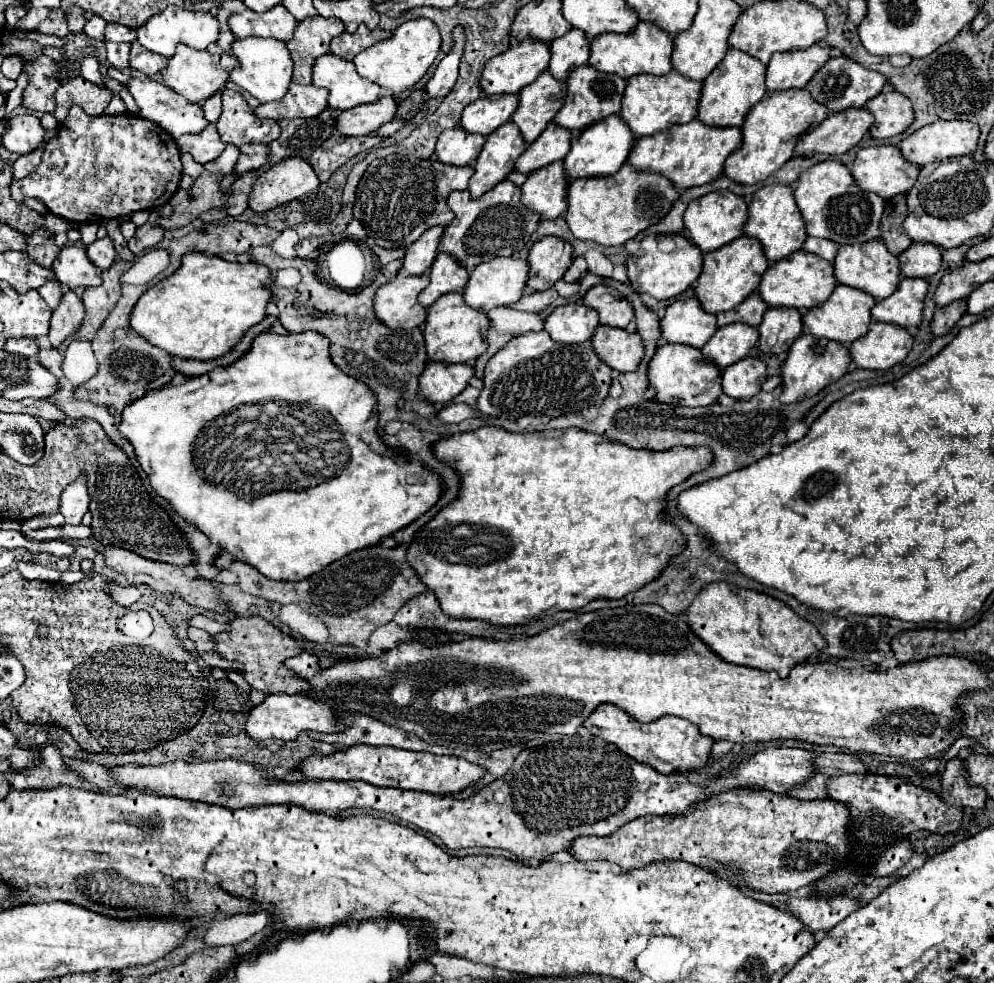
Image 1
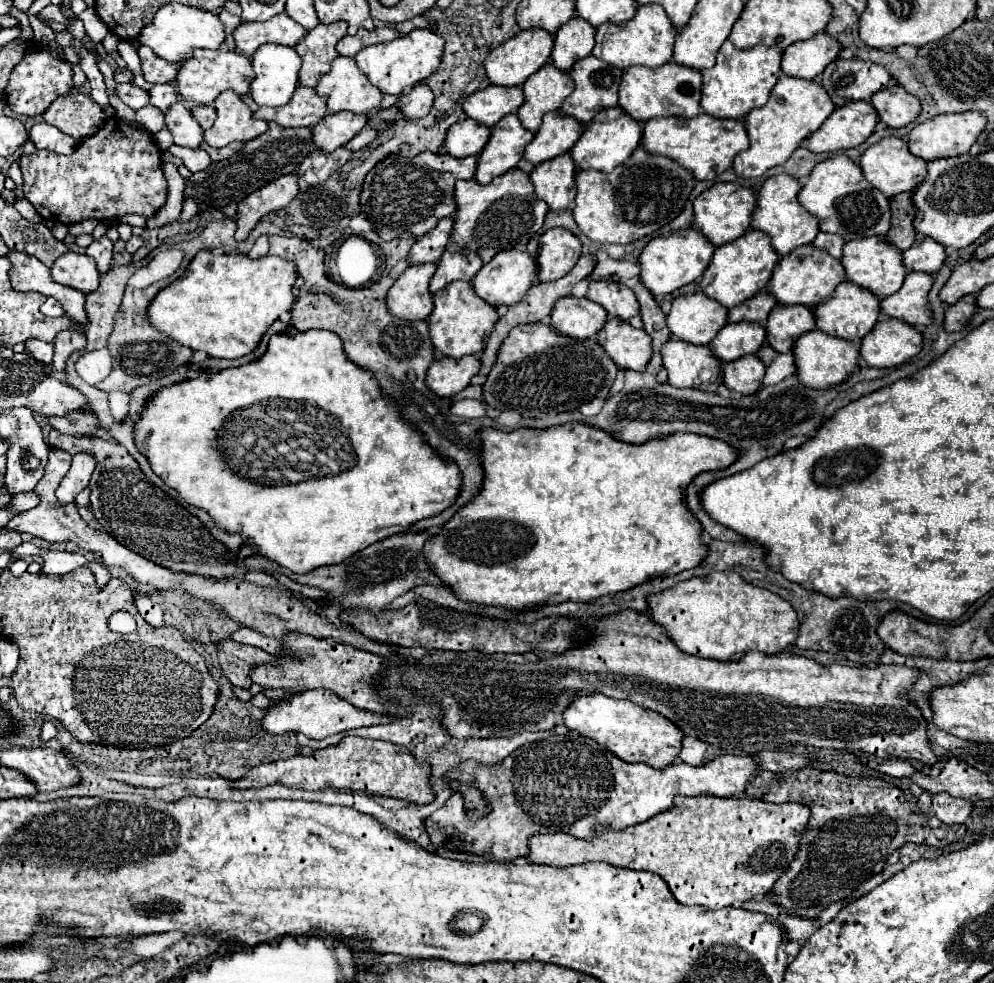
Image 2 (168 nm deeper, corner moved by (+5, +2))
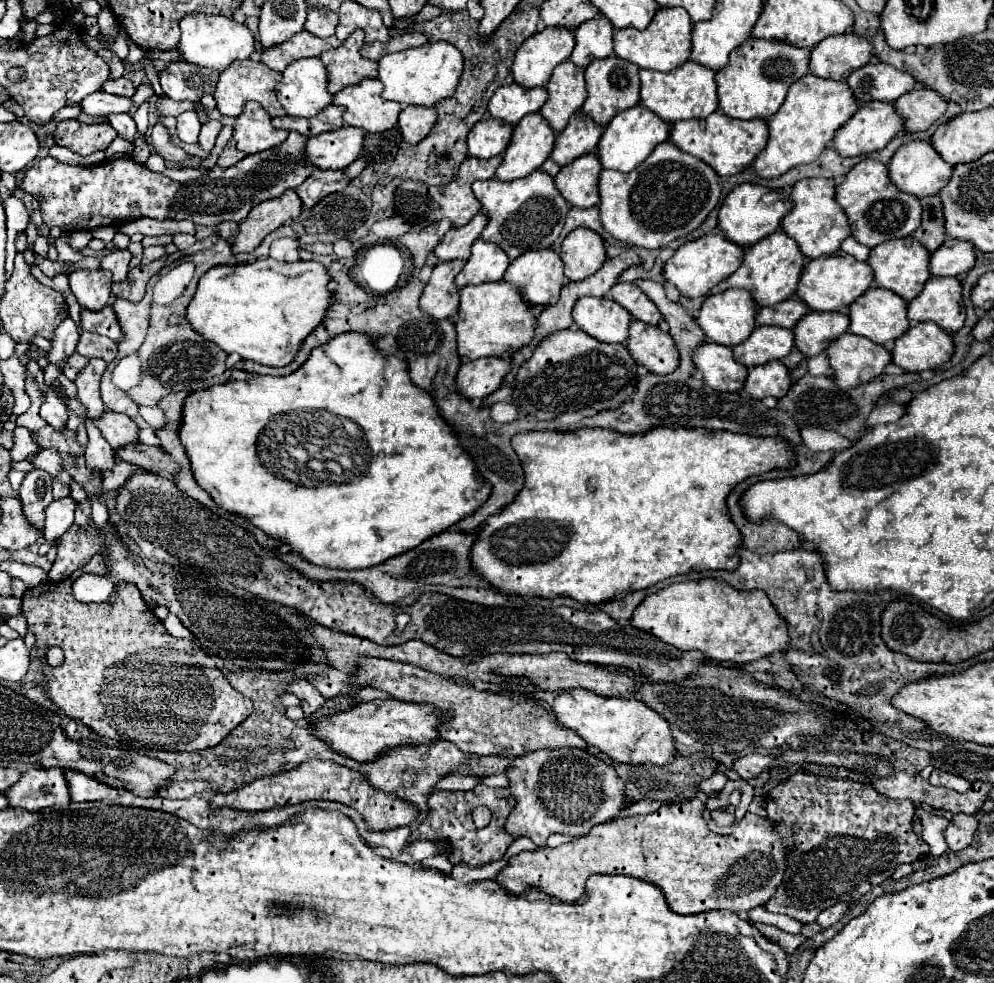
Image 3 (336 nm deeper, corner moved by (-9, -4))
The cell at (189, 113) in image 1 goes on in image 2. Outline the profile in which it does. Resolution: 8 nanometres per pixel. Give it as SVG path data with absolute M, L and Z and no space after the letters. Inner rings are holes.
M118 84L116 86L116 92L118 92L120 100L126 106L134 108L134 110L140 110L146 104L150 104L150 92L148 90L142 90L142 88L134 86L134 84Z

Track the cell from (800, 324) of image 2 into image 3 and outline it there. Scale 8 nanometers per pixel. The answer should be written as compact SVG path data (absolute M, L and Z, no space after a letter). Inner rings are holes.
M810 312L794 326L796 348L808 358L818 356L848 330L848 322L850 316L844 312Z

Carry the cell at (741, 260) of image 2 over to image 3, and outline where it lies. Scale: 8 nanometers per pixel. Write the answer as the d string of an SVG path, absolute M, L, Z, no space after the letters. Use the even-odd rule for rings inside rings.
M776 230L774 234L746 248L742 266L724 282L724 288L744 288L752 292L752 298L756 300L756 304L774 306L796 294L804 264L806 264L806 256L798 248L798 244L784 230Z

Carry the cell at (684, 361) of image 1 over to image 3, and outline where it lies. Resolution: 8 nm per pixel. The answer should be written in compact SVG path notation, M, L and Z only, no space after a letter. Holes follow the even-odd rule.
M702 344L694 352L694 364L702 372L704 382L722 392L738 392L748 376L748 368L734 360L732 348L722 344Z

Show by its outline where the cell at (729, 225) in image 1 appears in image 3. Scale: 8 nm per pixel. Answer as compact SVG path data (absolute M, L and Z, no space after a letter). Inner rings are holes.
M744 182L744 184L736 186L724 198L724 202L720 206L720 212L718 212L718 226L728 240L732 240L740 246L752 246L758 240L776 232L780 228L782 218L790 212L790 208L792 208L792 200L790 200L788 192L786 192L786 204L784 204L784 194L782 192L776 192L776 190L766 188L766 186Z

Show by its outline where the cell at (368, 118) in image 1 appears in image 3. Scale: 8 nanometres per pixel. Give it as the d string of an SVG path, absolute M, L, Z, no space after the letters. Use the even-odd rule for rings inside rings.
M342 126L332 132L308 138L304 156L308 164L320 170L344 170L362 152L364 132L360 128Z

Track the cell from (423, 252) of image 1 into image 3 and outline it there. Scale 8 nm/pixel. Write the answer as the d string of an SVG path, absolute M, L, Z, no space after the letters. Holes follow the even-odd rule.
M478 212L466 226L462 228L450 228L446 232L446 236L442 238L442 242L436 246L434 254L440 262L446 262L446 260L468 260L470 258L470 246L472 242L482 234L484 226L486 226L486 220L488 216Z

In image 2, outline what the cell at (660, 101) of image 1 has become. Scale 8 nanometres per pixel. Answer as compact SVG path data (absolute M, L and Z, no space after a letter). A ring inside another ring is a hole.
M668 62L660 68L644 68L644 66L630 66L622 74L620 82L620 106L638 122L648 122L658 116L682 116L694 118L700 114L700 86L702 74L678 66L676 62Z

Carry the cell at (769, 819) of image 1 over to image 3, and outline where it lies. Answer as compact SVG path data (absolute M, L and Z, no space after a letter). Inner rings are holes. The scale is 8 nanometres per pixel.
M698 798L680 802L680 804L662 804L656 812L646 816L626 816L606 824L594 826L586 836L574 838L568 844L558 848L538 848L536 852L520 852L506 860L506 866L494 876L494 880L516 896L524 894L528 888L538 888L548 896L554 896L562 902L574 902L584 894L586 880L592 874L624 874L656 884L666 896L666 904L676 914L700 914L708 910L730 910L744 914L750 908L764 906L770 896L776 892L776 886L782 882L786 856L794 850L792 832L780 830L770 820L756 814L746 814L742 822L736 824L732 836L718 836L708 830L706 820L702 818L702 802Z

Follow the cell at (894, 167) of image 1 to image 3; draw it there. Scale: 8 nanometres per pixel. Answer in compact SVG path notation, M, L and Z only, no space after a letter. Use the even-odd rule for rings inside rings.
M912 140L912 142L906 142L904 146L900 146L896 150L896 154L892 156L892 160L888 164L888 170L890 170L892 182L902 192L912 194L916 198L938 194L950 182L950 176L952 176L952 166L946 164L938 156L938 152L934 150L934 146L930 142L922 142L922 140Z

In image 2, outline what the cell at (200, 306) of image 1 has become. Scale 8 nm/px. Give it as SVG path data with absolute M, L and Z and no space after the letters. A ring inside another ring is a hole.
M200 250L186 272L162 288L148 306L152 328L168 338L206 352L210 358L240 358L250 354L266 328L294 304L296 266L278 256L248 258L246 254L214 254Z

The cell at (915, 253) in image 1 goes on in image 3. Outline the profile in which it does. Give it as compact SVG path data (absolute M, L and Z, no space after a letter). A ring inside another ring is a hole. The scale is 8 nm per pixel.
M946 238L942 248L932 254L930 260L930 274L932 276L966 276L970 268L974 268L976 250L966 244L966 240L952 240Z

